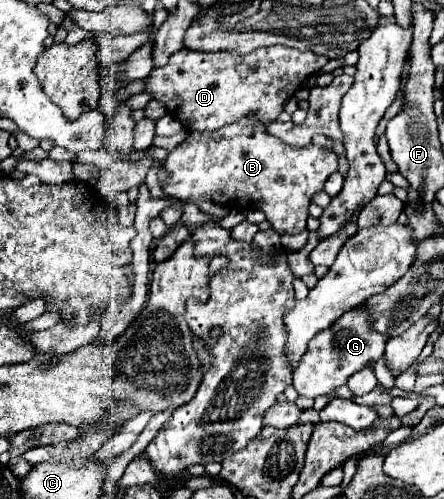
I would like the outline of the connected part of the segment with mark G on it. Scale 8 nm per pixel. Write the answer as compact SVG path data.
M353 307L353 311L341 315L329 329L321 331L315 339L309 341L307 353L303 355L301 363L293 369L293 387L299 395L315 399L333 391L339 385L345 385L349 375L369 365L375 365L375 361L383 357L383 347L387 339L387 335L373 331L371 311L367 307Z

